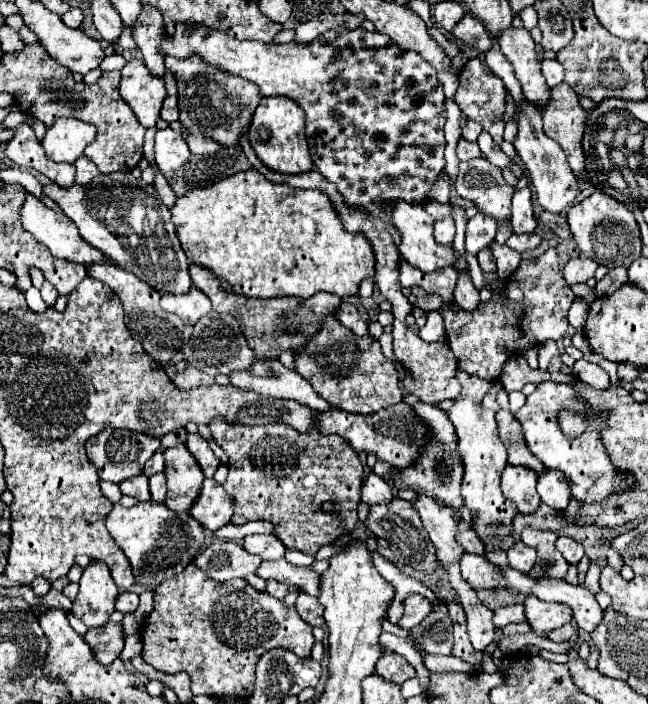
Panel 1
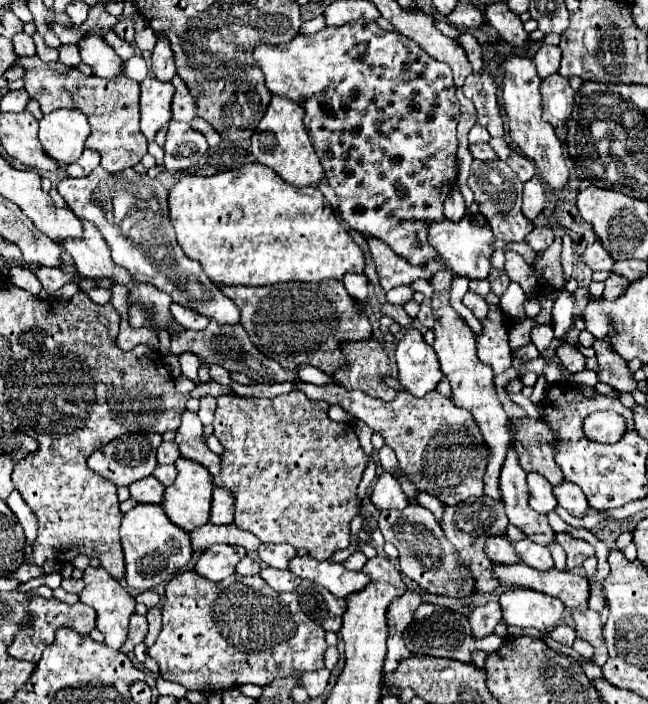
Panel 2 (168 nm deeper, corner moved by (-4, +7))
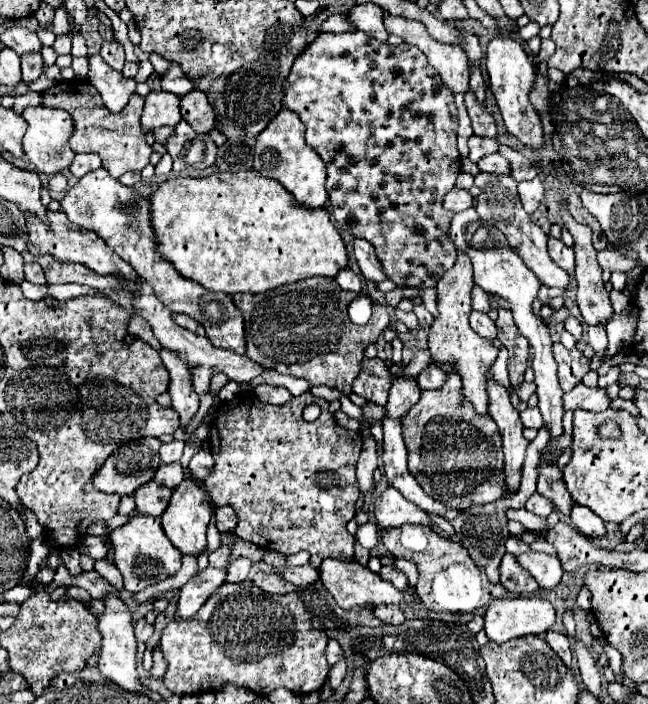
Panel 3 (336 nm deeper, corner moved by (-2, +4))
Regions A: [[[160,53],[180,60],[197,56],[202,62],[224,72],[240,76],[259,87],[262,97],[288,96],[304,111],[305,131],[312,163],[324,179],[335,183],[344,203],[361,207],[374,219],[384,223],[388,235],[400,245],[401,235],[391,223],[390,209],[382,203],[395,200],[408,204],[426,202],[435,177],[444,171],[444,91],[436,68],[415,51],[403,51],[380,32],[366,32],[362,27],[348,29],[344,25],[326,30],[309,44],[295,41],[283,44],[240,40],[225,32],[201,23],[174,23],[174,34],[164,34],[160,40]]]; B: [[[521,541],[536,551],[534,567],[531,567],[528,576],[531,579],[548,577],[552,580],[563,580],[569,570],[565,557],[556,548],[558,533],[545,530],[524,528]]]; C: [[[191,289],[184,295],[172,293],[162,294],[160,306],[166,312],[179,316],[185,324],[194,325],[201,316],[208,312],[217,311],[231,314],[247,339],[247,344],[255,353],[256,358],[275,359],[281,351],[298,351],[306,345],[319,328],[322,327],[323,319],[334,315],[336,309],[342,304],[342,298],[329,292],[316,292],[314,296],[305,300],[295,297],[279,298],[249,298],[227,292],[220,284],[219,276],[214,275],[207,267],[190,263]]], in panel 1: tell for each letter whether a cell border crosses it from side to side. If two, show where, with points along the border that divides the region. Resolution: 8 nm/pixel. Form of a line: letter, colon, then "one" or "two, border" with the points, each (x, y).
A: one
B: one
C: two, border (192, 285), (194, 284), (207, 297), (211, 302), (212, 310)

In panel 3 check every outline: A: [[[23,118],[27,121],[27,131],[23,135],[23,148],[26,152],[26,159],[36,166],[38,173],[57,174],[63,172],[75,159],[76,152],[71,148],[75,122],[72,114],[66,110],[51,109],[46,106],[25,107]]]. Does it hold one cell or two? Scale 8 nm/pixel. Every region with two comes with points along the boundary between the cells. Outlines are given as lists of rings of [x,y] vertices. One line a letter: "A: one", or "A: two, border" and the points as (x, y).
A: one

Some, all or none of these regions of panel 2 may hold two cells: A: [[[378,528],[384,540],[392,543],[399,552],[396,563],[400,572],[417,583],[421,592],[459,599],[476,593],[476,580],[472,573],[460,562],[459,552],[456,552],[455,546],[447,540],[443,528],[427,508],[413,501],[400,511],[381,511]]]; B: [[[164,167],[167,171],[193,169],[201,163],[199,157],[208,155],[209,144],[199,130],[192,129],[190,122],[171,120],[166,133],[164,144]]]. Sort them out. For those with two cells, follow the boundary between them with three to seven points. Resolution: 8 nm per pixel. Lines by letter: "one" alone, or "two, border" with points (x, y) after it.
A: one
B: one

